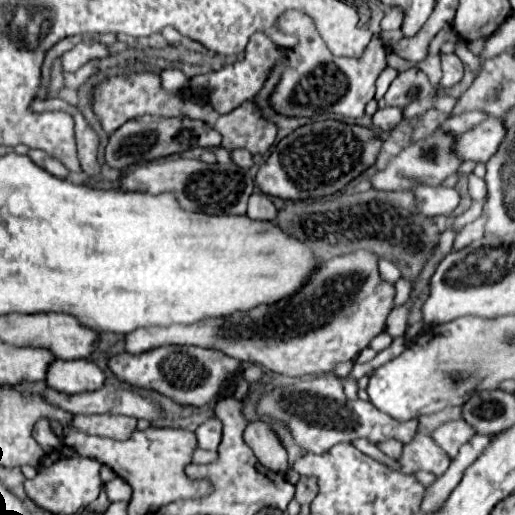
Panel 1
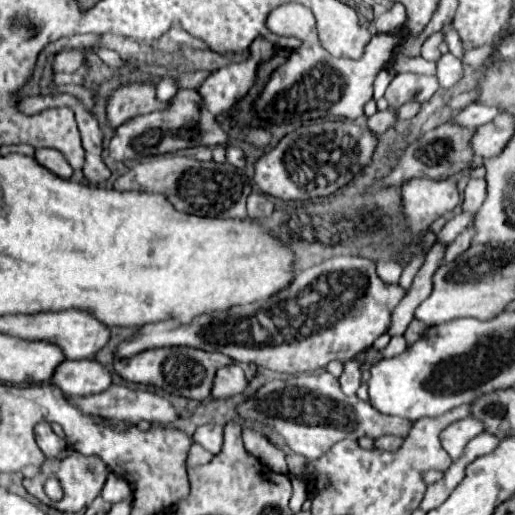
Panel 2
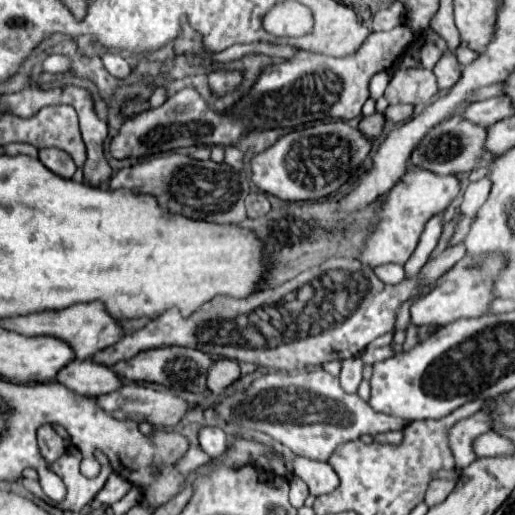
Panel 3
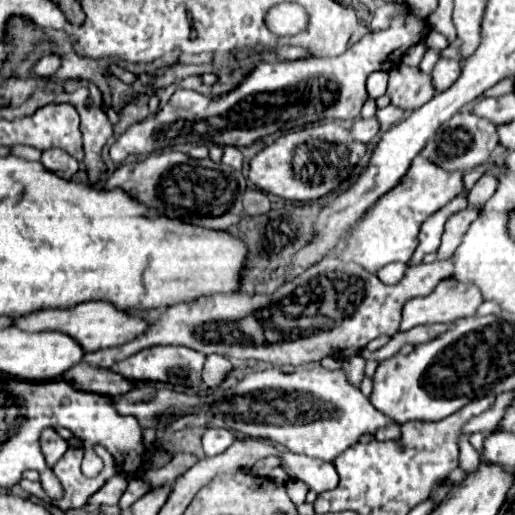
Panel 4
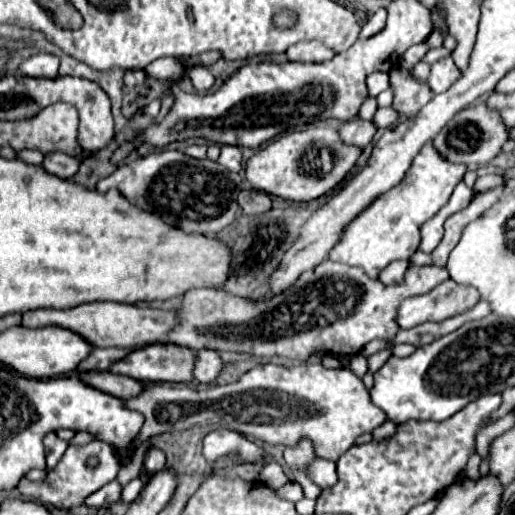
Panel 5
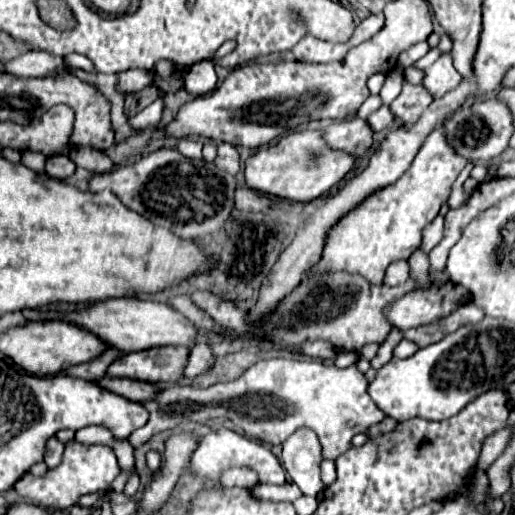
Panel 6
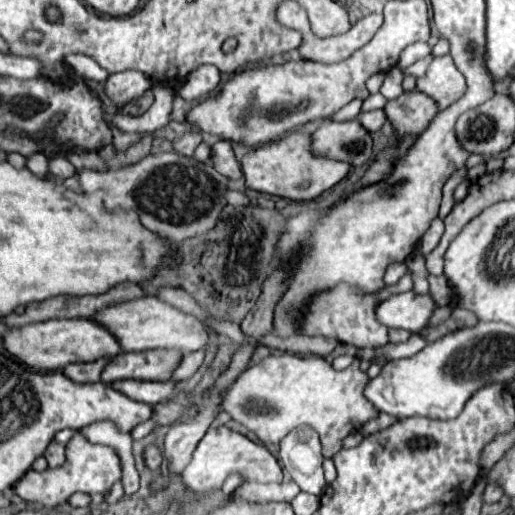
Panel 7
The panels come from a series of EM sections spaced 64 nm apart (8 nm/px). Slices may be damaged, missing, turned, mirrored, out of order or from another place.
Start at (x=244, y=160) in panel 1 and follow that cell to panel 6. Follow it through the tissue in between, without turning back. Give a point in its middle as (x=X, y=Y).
(x=227, y=160)

